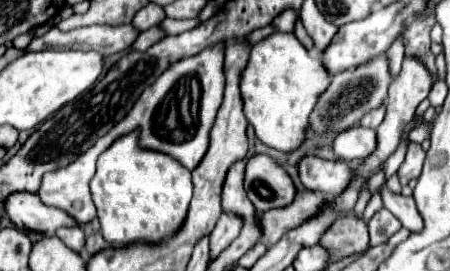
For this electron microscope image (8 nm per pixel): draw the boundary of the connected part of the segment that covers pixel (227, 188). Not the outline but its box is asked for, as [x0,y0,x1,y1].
[222,162,256,220]

